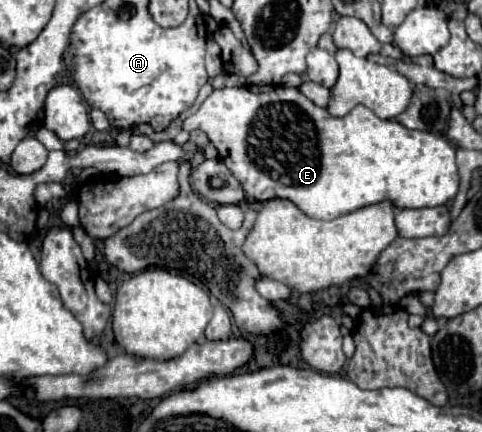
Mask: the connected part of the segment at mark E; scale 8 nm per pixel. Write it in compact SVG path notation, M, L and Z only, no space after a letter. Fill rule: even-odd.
M243 85L215 89L199 111L183 121L183 129L199 129L209 137L249 197L255 201L289 199L313 219L335 219L385 199L391 199L397 207L437 207L451 201L459 189L455 149L443 137L411 131L395 119L379 119L365 105L357 105L341 119L331 117L327 109L317 107L299 89L291 87Z

